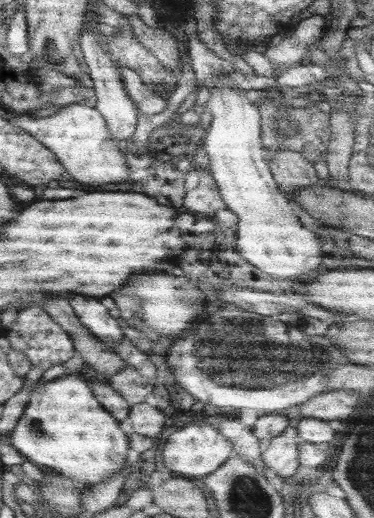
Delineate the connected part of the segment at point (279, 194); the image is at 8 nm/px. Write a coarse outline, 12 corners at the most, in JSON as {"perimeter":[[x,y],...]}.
{"perimeter":[[221,74],[207,169],[238,216],[235,248],[275,278],[319,268],[274,181],[257,103]]}

